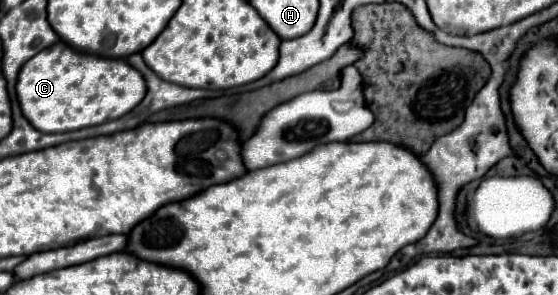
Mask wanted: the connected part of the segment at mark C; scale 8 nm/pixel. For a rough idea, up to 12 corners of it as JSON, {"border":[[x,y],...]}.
{"border":[[63,41],[17,83],[41,133],[101,125],[145,97],[125,59]]}

